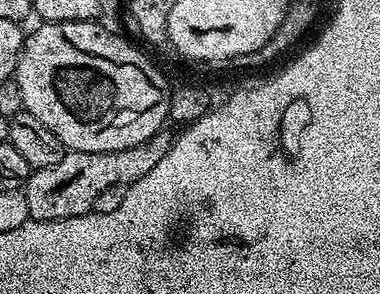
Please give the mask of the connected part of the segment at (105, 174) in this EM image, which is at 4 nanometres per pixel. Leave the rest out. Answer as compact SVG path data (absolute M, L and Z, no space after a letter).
M168 129L154 132L146 141L117 151L68 151L53 167L37 167L23 187L29 219L54 221L78 217L92 211L94 197L110 189L110 185L130 186L138 177L146 177L170 149L174 135Z

